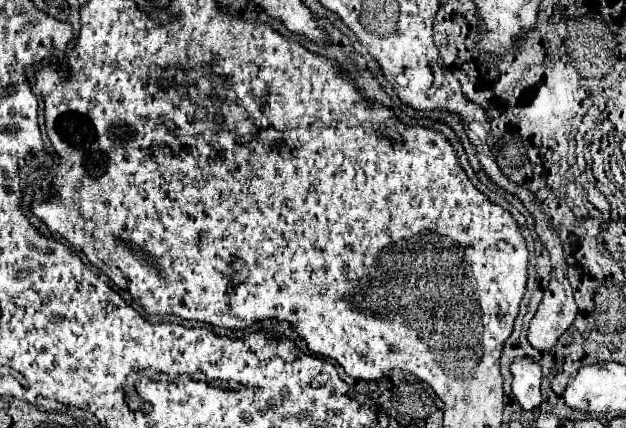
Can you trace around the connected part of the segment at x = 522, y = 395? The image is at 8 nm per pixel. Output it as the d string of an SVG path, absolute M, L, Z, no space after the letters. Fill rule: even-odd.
M518 357L512 361L512 393L518 403L530 411L542 403L540 395L540 381L542 381L542 367L532 357Z

